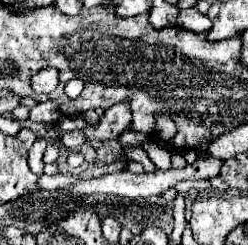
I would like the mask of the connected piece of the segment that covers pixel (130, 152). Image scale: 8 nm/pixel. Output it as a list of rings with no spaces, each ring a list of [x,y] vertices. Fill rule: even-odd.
[[[137,145],[137,147],[123,147],[123,157],[125,157],[125,159],[129,159],[129,161],[137,161],[137,163],[141,163],[141,165],[145,167],[145,171],[147,171],[147,173],[155,171],[153,161],[147,157],[147,153],[143,151],[143,147],[141,147],[141,145]]]

